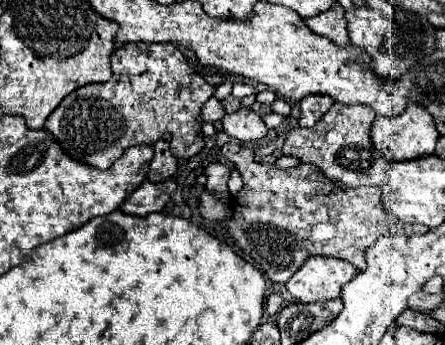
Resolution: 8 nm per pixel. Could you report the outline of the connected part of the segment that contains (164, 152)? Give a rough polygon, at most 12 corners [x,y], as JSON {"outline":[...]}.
{"outline":[[170,134],[154,144],[148,180],[162,182],[176,172]]}

